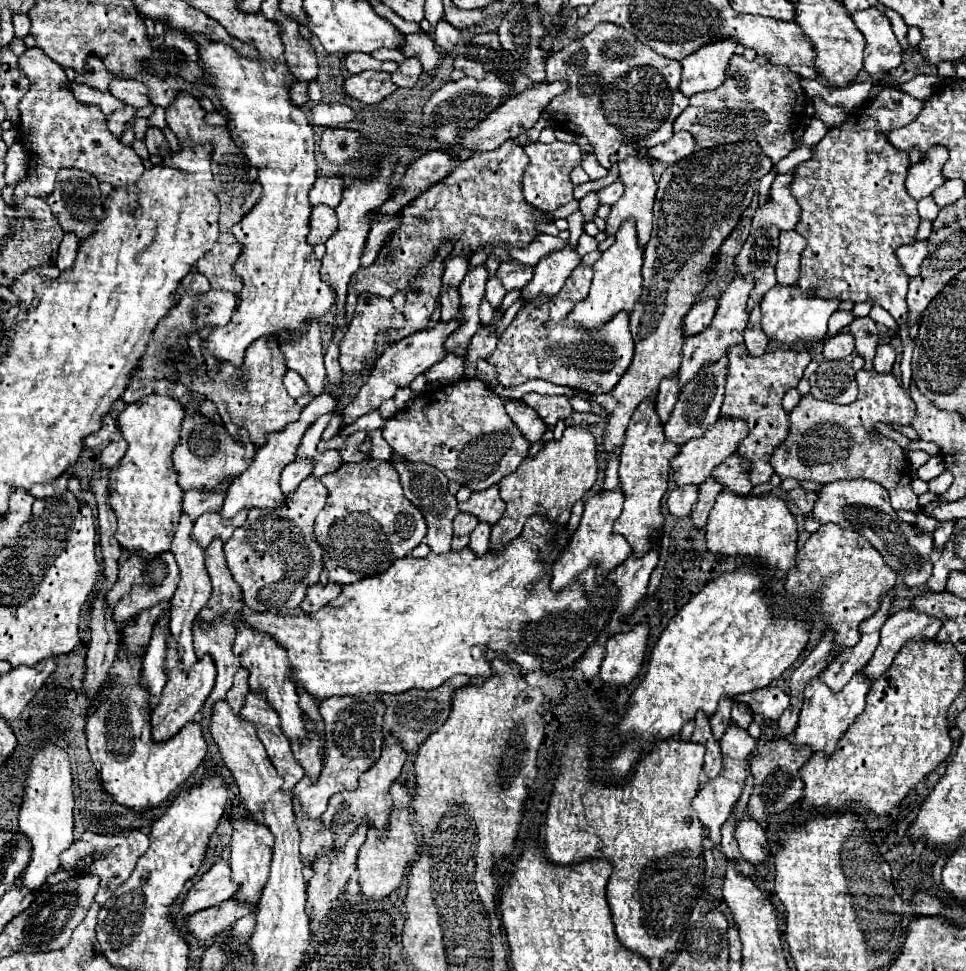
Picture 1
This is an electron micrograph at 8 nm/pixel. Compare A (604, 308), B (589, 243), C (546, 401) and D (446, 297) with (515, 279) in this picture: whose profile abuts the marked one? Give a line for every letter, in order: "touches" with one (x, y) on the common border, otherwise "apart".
A: apart
B: apart
C: apart
D: apart

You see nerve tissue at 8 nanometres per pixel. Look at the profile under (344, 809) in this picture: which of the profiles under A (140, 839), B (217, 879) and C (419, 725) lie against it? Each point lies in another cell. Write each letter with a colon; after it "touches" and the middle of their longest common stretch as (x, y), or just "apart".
A: apart
B: apart
C: touches (401, 745)

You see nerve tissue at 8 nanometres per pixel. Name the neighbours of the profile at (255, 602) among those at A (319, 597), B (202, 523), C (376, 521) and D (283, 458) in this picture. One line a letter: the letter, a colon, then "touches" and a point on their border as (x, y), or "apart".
A: touches (305, 592)
B: touches (230, 536)
C: touches (314, 523)
D: touches (270, 507)

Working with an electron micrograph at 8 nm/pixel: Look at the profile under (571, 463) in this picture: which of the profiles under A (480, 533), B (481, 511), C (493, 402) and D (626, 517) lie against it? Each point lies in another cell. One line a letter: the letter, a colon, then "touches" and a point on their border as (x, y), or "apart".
A: touches (489, 538)
B: touches (504, 504)
C: touches (512, 472)
D: apart

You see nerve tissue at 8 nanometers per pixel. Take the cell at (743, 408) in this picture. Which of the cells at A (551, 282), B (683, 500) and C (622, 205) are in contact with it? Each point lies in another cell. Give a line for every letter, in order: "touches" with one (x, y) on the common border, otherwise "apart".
A: apart
B: apart
C: apart

